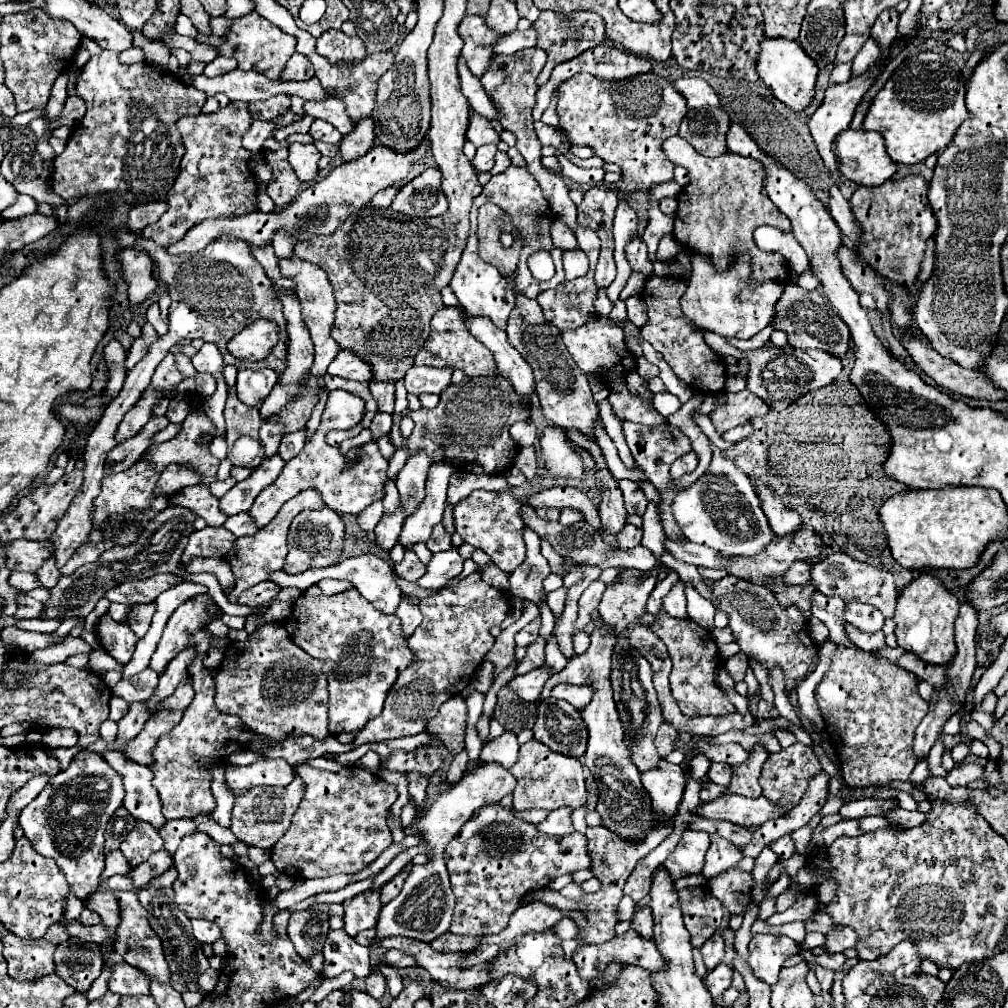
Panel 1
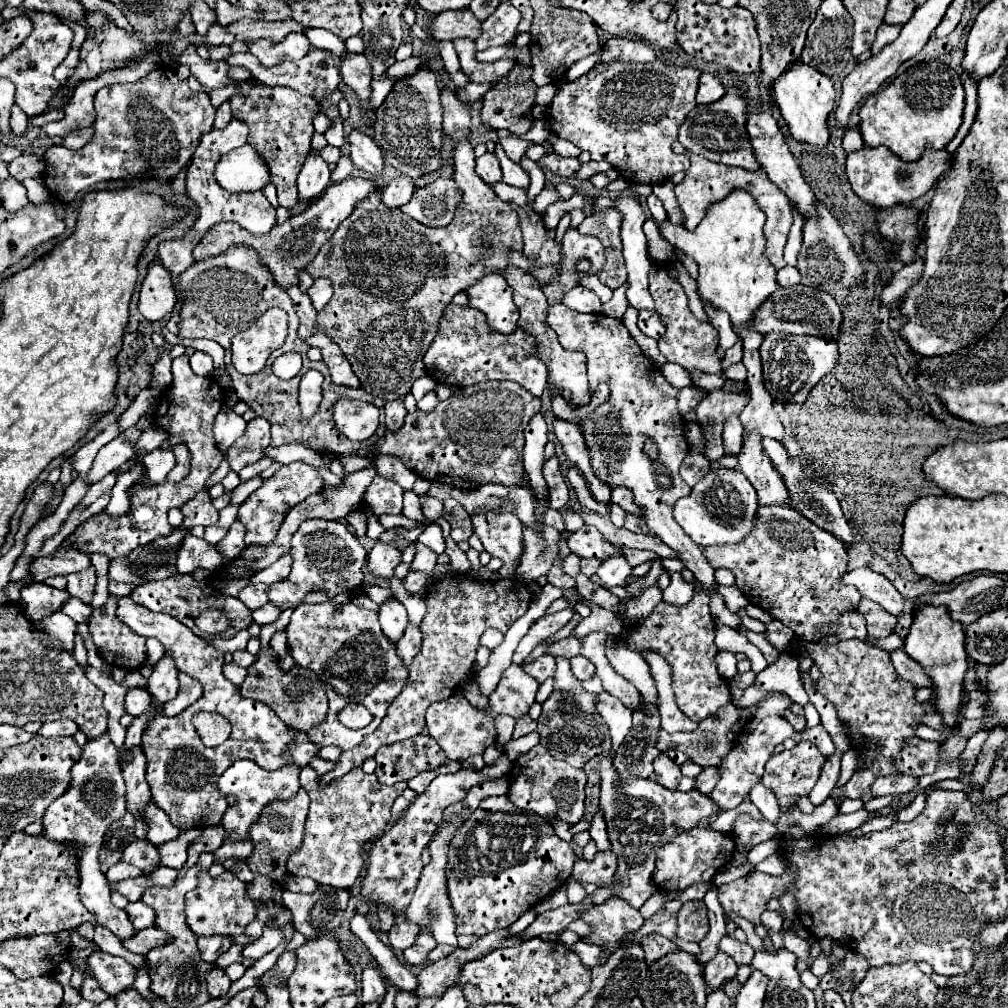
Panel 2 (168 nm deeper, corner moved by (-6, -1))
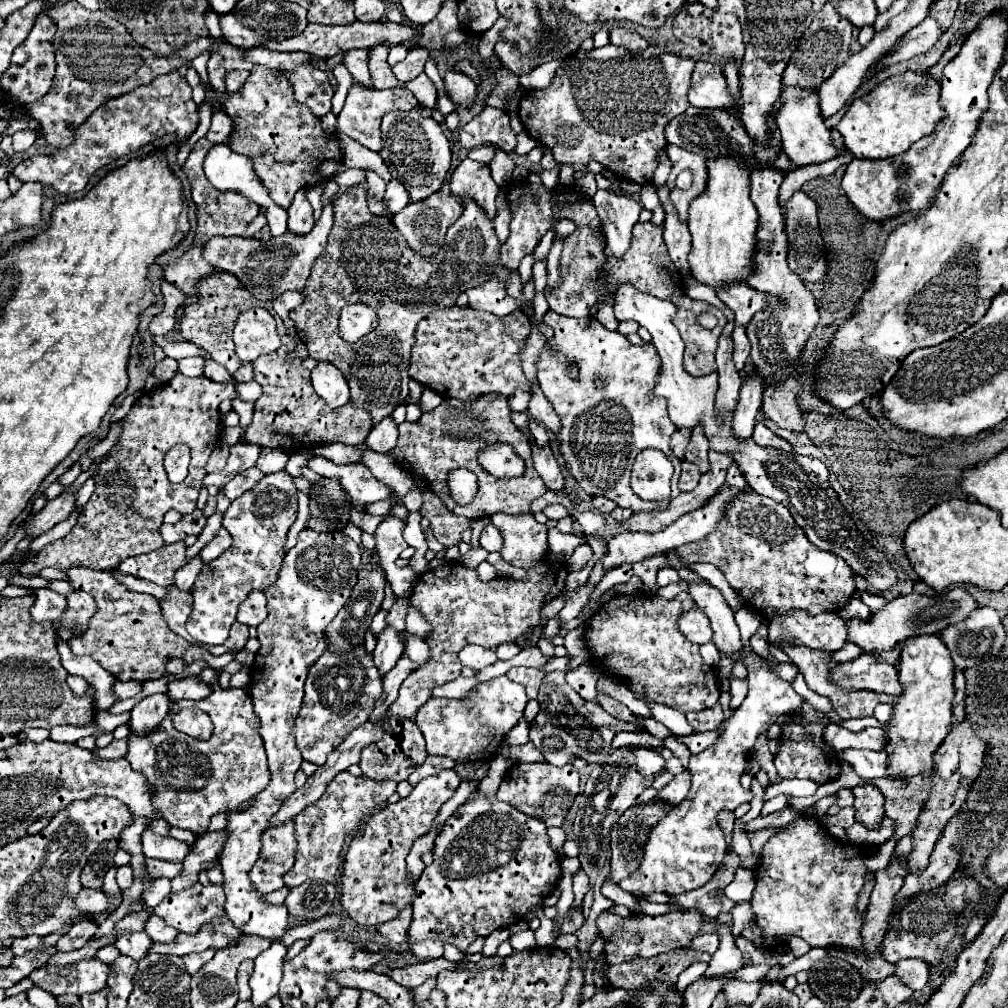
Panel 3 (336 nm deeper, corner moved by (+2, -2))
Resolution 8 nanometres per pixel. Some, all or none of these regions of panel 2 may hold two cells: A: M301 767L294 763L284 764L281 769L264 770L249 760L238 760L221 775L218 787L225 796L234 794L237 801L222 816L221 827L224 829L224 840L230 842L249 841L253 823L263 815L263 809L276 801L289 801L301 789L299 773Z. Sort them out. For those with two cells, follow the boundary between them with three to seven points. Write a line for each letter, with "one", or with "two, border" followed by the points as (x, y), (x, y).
A: one

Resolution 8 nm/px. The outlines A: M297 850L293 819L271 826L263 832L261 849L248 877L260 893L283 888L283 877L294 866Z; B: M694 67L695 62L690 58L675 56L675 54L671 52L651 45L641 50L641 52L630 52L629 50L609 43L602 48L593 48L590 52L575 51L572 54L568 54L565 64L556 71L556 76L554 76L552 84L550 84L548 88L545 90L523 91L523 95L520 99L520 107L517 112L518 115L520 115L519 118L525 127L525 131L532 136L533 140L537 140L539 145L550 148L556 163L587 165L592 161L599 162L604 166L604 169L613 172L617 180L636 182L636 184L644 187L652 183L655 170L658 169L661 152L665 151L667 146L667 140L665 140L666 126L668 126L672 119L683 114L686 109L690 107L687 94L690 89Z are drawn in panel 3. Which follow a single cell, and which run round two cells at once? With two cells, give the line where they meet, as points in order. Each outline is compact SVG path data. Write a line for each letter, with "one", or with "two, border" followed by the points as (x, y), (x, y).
A: one
B: one

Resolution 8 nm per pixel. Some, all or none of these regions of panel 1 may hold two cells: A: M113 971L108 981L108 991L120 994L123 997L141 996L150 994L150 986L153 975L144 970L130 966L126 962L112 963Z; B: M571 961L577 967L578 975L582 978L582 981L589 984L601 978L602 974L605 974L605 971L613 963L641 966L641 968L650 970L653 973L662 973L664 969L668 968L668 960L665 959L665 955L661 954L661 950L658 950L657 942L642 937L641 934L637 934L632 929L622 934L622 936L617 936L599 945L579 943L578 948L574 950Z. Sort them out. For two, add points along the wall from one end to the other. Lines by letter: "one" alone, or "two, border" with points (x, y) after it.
A: one
B: one

